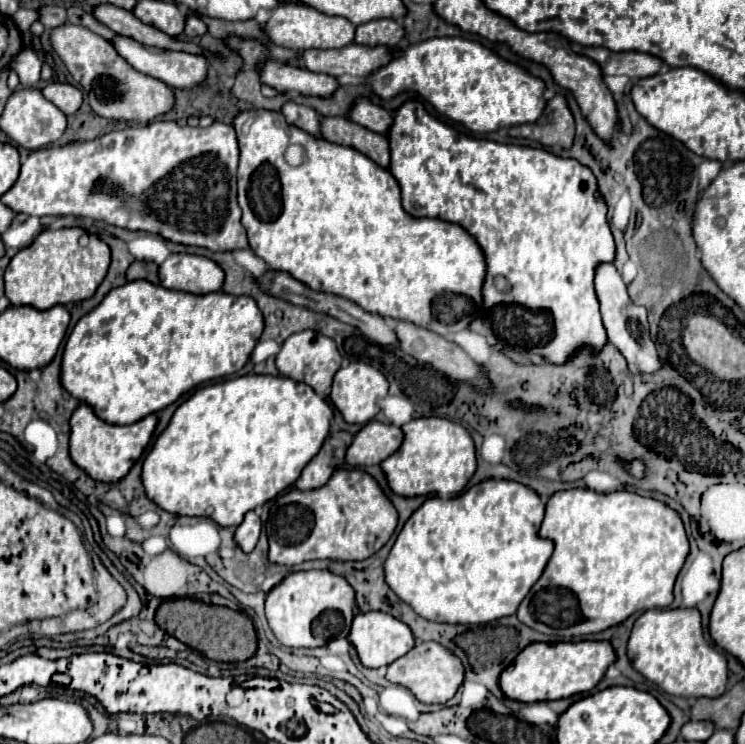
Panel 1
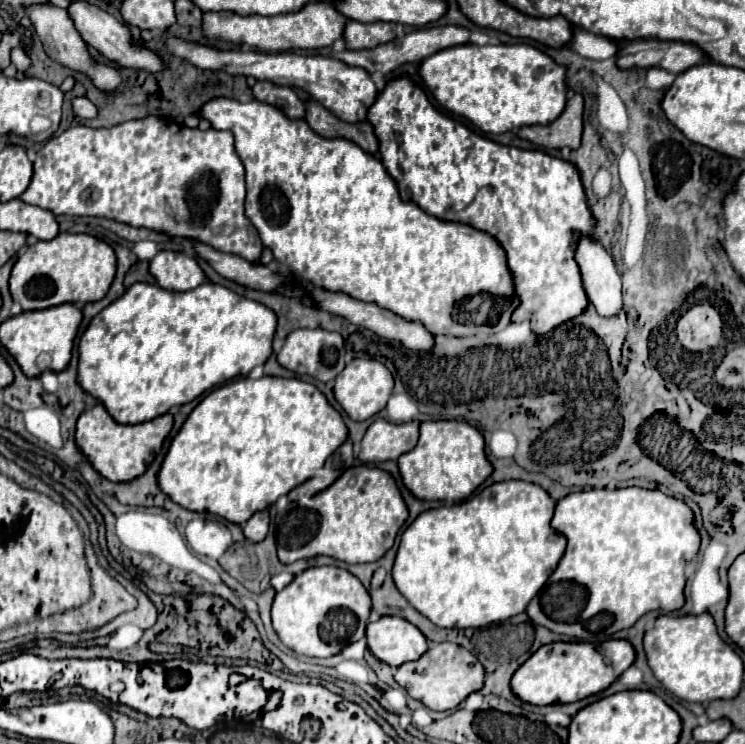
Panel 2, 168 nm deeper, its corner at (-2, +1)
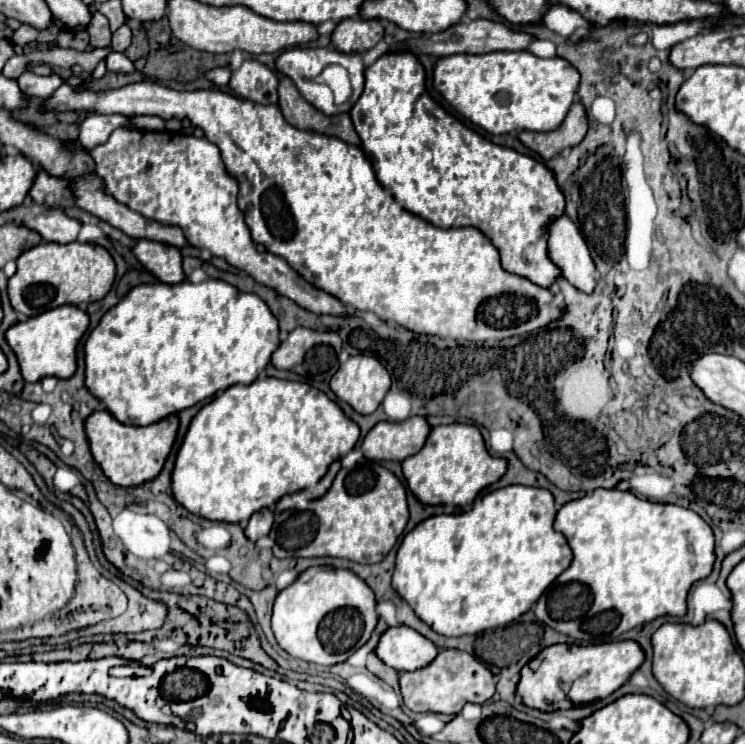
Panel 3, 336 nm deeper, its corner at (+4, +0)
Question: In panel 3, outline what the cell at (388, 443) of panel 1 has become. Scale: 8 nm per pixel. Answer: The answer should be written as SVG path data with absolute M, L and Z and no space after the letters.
M419 415L399 423L383 421L367 433L361 449L371 461L403 461L425 445L429 433L431 425Z

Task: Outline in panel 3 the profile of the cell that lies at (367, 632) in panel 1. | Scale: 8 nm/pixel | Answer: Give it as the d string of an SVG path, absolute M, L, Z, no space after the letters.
M397 625L383 633L375 653L385 665L403 673L427 667L437 657L439 649L437 645L433 645L433 641L429 641L415 629Z

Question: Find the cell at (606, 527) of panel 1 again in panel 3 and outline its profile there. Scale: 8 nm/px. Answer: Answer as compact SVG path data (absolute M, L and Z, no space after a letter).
M597 489L593 495L569 501L557 513L555 529L565 535L573 549L573 563L543 593L533 611L545 625L577 641L609 643L617 641L625 631L657 617L683 617L691 585L711 575L715 563L713 531L695 511L639 499L631 491Z

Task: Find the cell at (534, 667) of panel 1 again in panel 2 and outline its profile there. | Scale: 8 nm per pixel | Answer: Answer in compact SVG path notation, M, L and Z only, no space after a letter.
M607 640L603 644L591 642L553 642L541 646L511 678L513 692L529 704L557 704L577 702L607 688L623 670L635 660L633 646L627 640Z

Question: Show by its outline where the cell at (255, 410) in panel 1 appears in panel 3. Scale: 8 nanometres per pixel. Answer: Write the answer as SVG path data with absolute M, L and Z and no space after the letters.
M257 379L251 385L233 385L211 399L191 421L173 469L173 495L191 513L223 523L247 521L255 511L273 507L283 495L315 485L333 461L343 459L359 441L359 425L323 391L283 379Z

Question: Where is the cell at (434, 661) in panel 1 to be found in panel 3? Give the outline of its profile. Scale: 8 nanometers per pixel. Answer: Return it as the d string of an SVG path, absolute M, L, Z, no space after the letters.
M439 649L439 655L425 669L401 673L405 705L415 713L459 713L465 703L485 703L495 693L493 673L473 655L459 649Z

